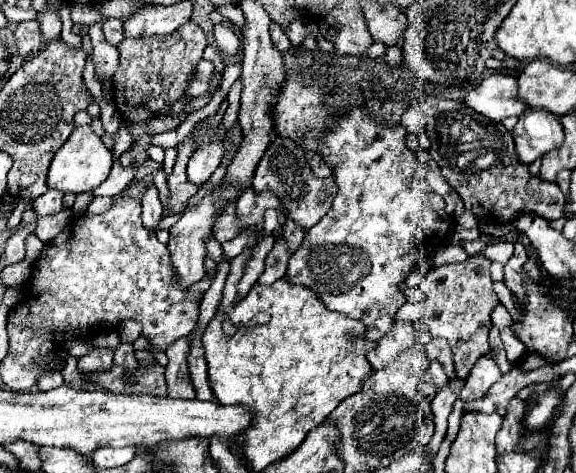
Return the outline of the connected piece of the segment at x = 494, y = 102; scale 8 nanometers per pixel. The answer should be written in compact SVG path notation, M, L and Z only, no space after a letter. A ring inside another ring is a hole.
M494 72L482 80L464 104L492 122L502 122L508 116L520 116L528 110L528 104L518 96L516 78L502 72Z

